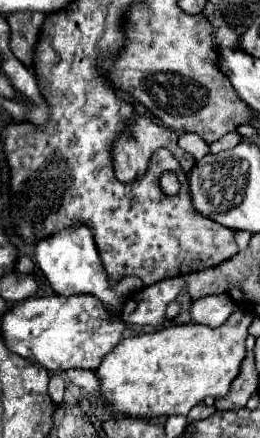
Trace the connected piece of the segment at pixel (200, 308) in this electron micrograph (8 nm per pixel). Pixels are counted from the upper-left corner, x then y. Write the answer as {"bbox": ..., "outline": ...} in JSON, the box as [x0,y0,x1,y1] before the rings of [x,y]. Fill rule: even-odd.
{"bbox":[190,295,236,327],"outline":[[[206,295],[206,297],[200,297],[192,303],[190,317],[196,323],[206,323],[210,327],[218,327],[234,313],[234,309],[236,309],[236,305],[232,305],[232,301],[228,301],[228,297]]]}

